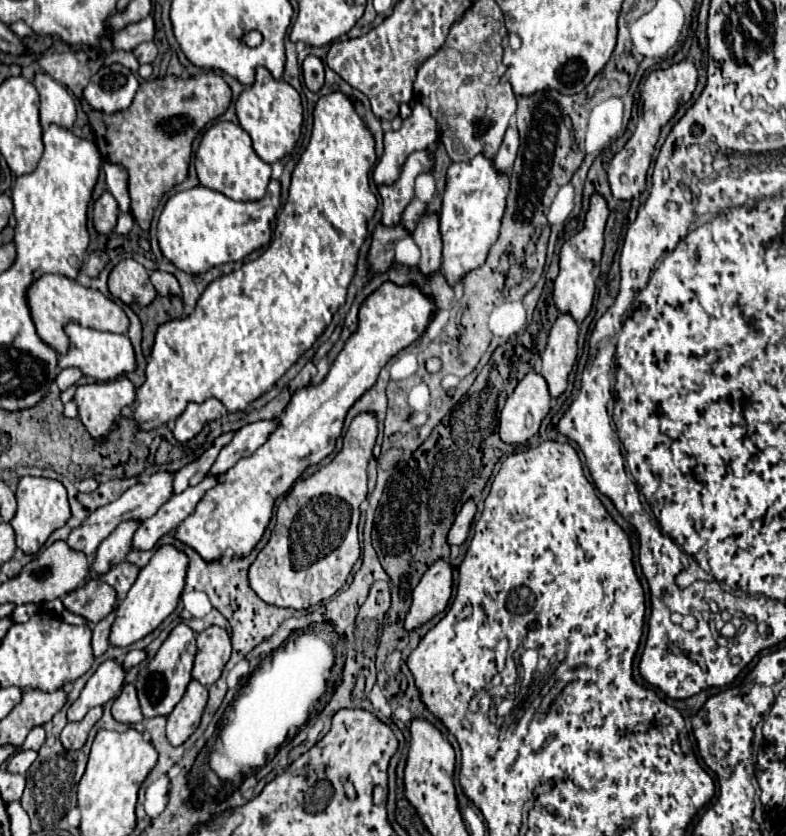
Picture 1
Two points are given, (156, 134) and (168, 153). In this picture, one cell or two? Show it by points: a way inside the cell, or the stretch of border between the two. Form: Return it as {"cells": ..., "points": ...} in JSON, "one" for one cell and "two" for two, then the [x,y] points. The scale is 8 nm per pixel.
{"cells":"one","points":[[161,146]]}

